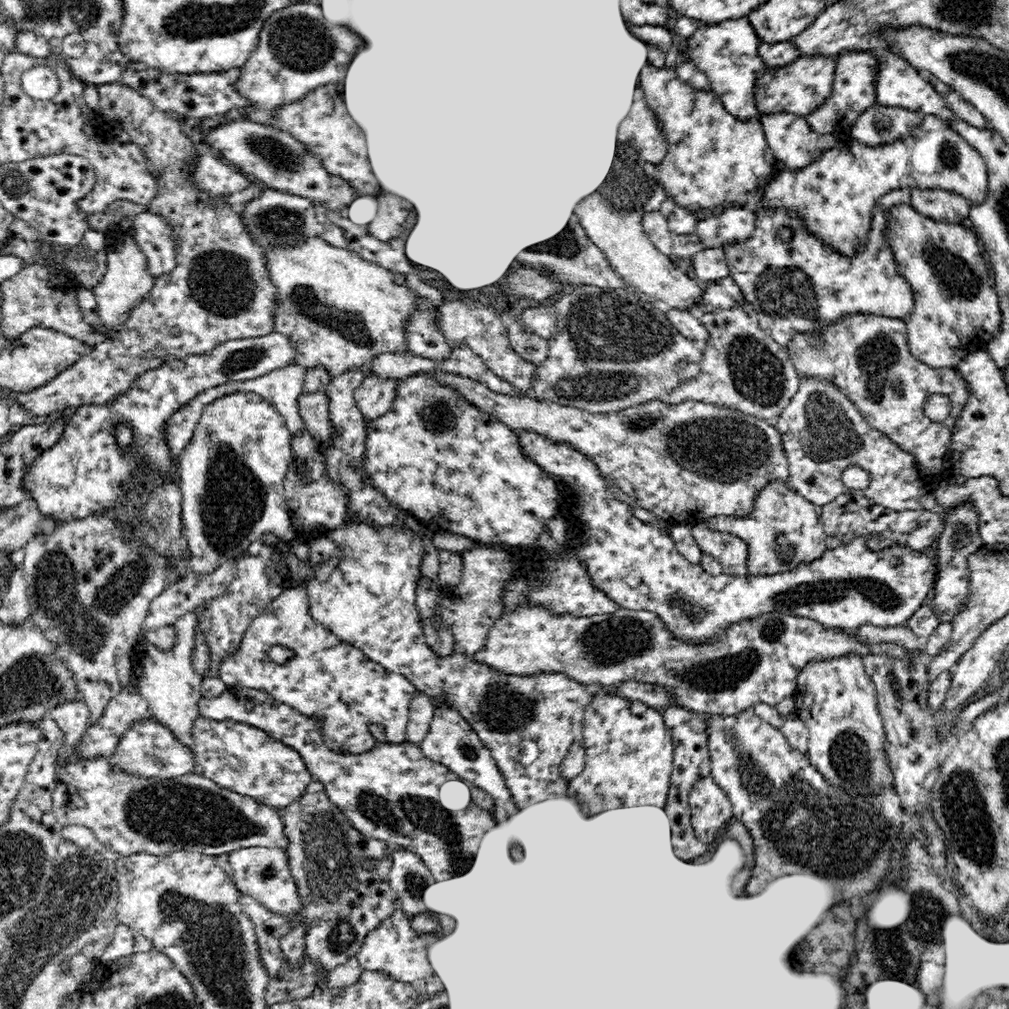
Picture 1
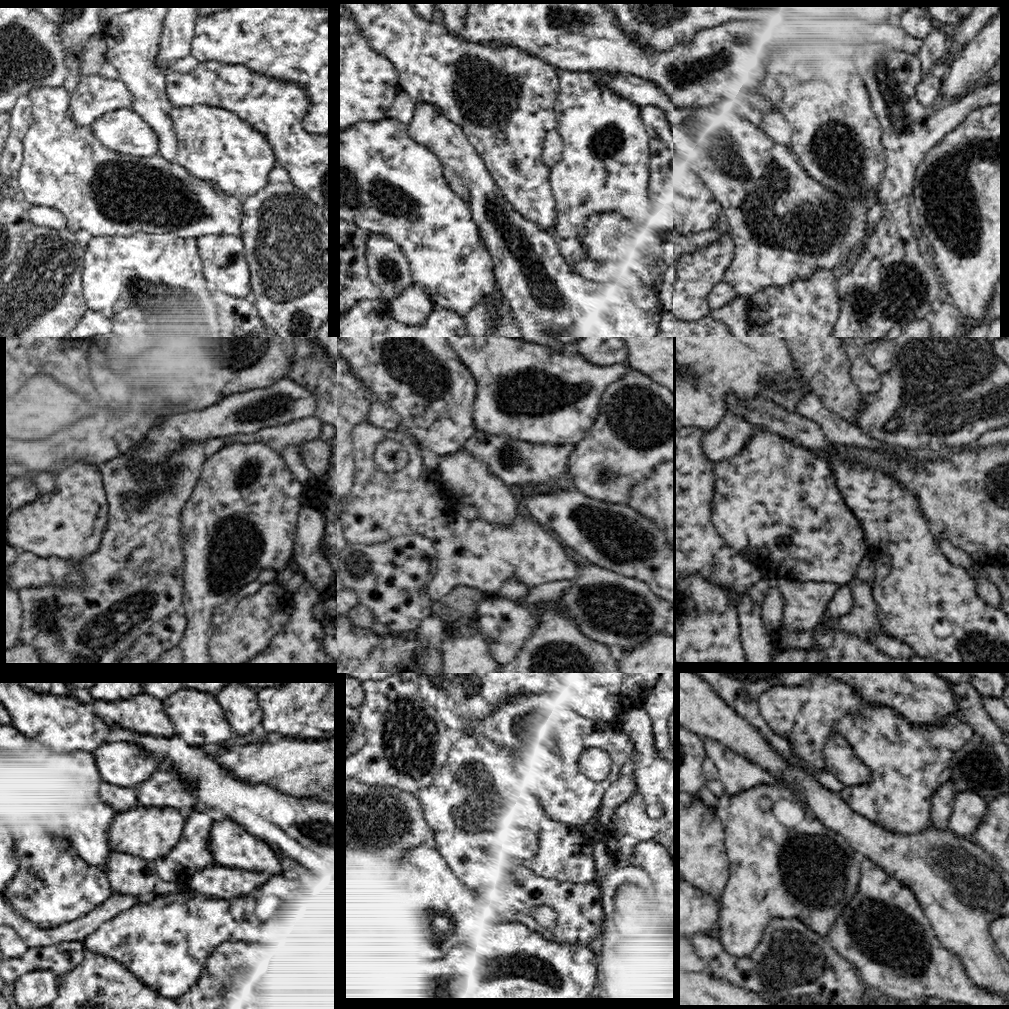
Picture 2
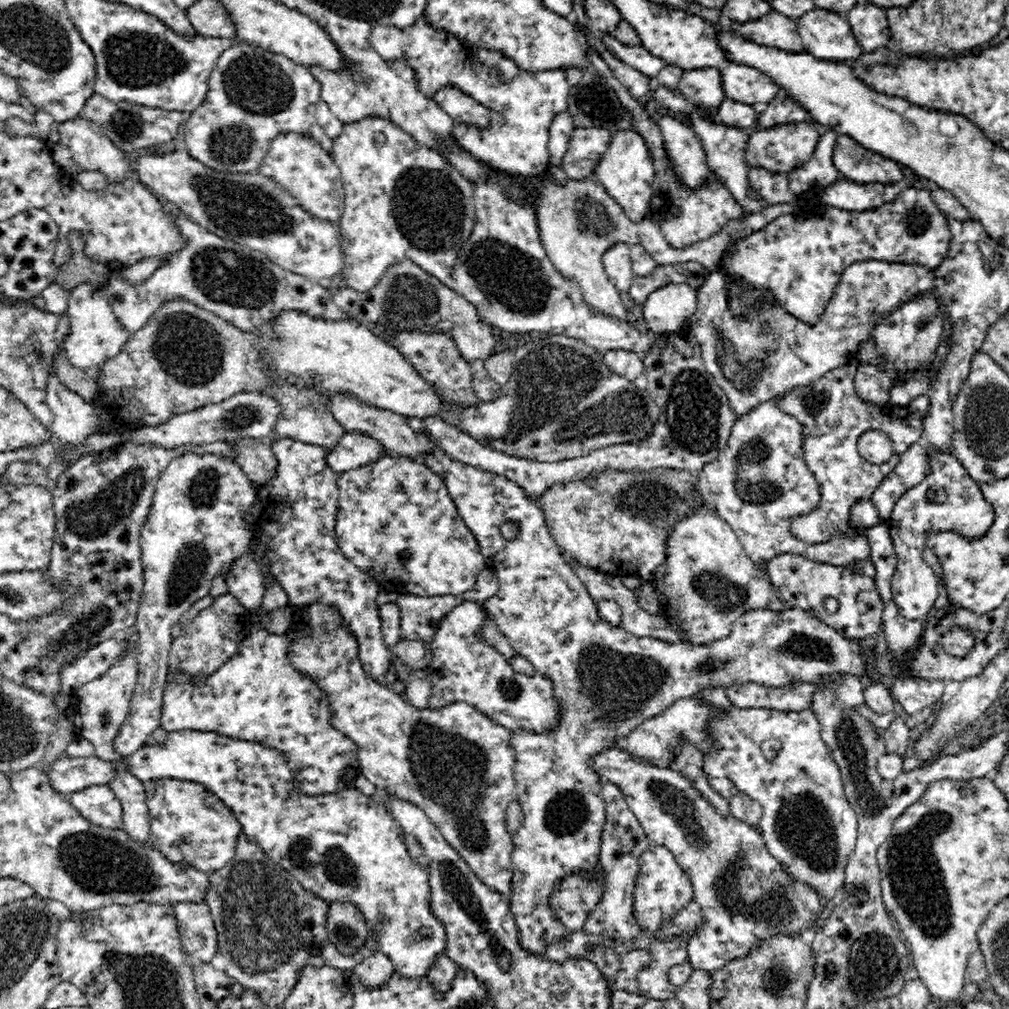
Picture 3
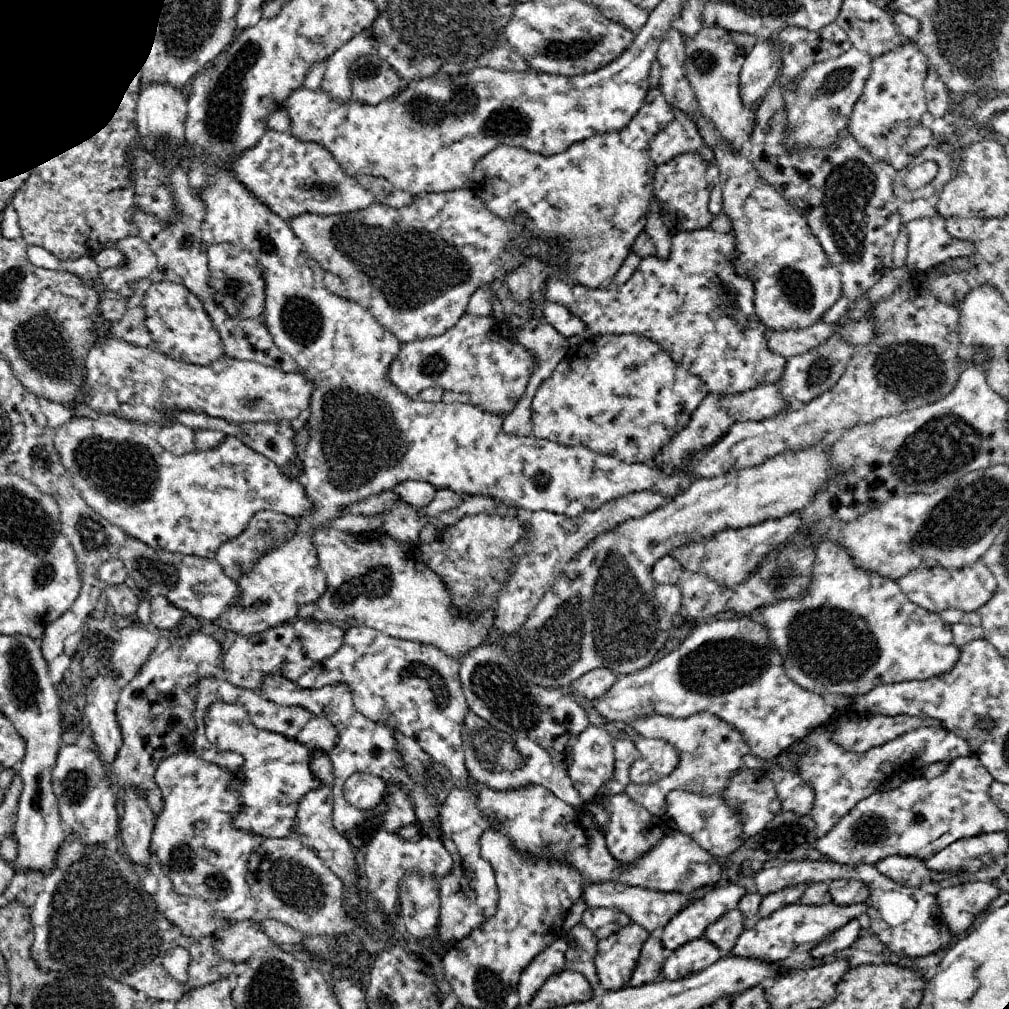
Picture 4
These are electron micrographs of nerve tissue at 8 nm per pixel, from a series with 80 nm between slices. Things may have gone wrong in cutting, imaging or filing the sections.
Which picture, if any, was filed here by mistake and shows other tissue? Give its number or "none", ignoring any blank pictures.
none

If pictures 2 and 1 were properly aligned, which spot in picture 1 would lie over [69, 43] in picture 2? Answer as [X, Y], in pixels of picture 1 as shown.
[94, 665]

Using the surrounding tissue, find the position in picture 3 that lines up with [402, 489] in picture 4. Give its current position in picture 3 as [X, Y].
[617, 627]

